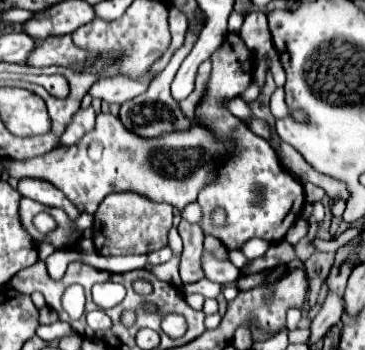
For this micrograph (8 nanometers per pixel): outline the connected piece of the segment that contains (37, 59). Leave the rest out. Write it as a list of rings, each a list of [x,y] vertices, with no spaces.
[[[57,35],[39,41],[37,47],[27,57],[25,65],[29,67],[49,67],[49,65],[63,65],[71,69],[83,67],[83,59],[87,59],[87,51],[75,47],[71,35]]]

